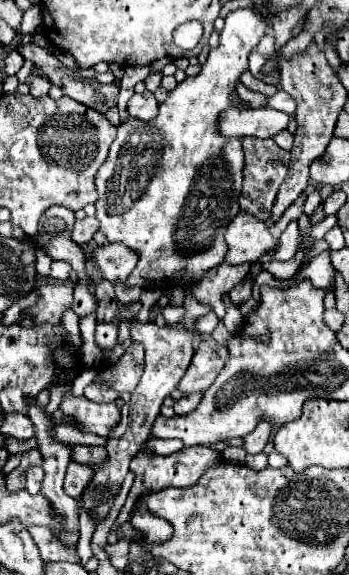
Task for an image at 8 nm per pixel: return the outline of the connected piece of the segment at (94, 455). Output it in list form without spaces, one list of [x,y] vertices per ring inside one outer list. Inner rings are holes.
[[[76,445],[72,449],[72,461],[80,465],[98,465],[108,457],[104,447],[90,447],[90,445]]]

